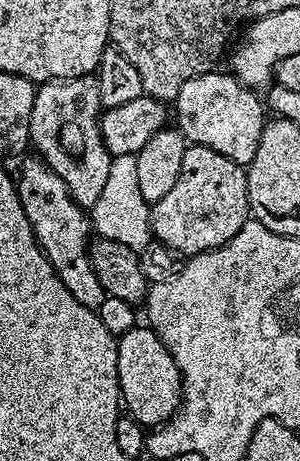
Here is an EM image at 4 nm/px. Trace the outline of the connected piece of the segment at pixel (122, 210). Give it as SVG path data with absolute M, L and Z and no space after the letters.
M119 155L112 158L107 171L107 184L99 199L95 199L91 210L91 229L103 239L115 239L126 247L141 250L154 240L153 224L149 218L150 202L143 199L139 191L139 163L134 155Z

